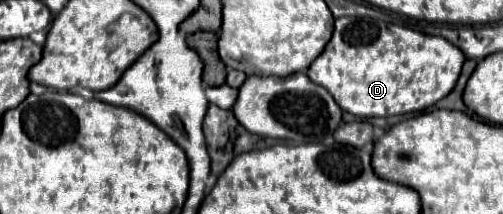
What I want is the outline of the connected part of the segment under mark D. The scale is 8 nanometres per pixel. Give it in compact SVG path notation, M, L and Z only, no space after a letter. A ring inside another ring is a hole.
M339 17L335 19L333 35L323 53L309 65L307 77L325 87L333 95L337 105L347 113L359 117L389 117L423 111L443 99L455 87L463 61L463 53L459 53L459 49L455 49L455 45L451 45L443 37L425 35L369 17Z

